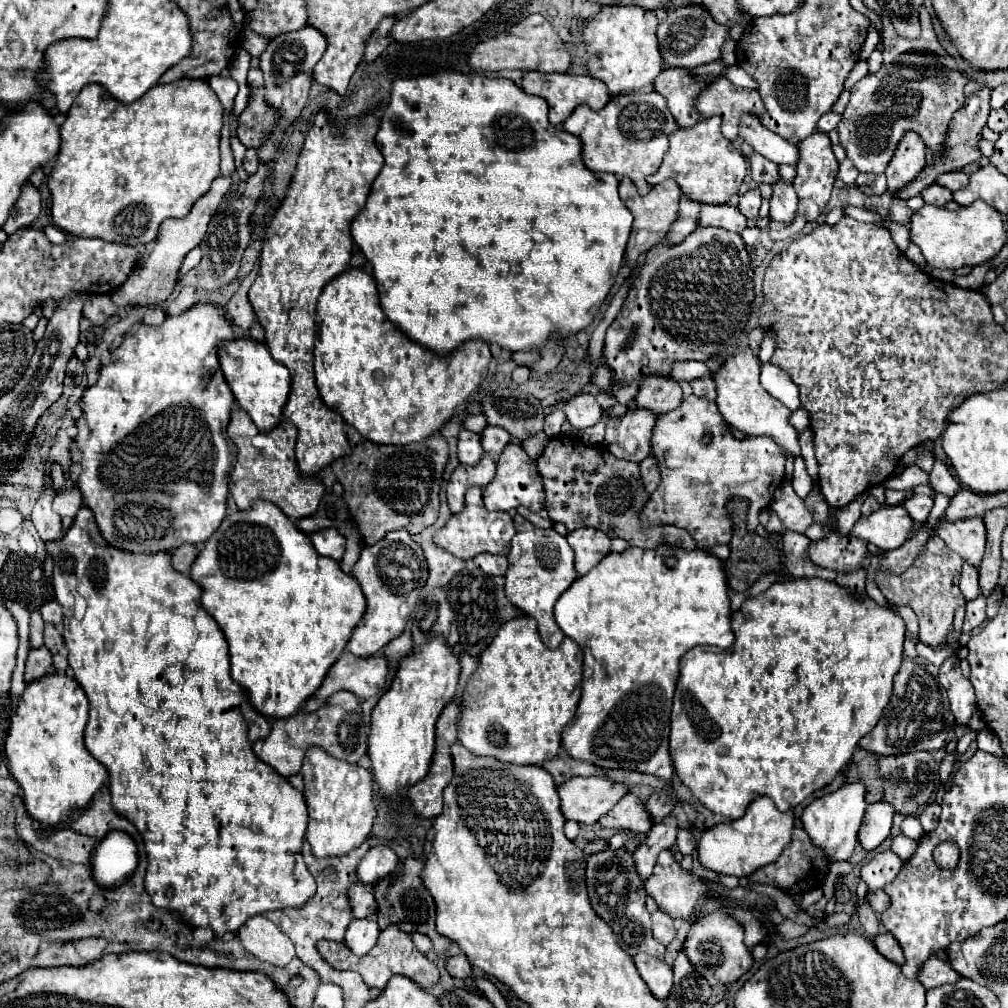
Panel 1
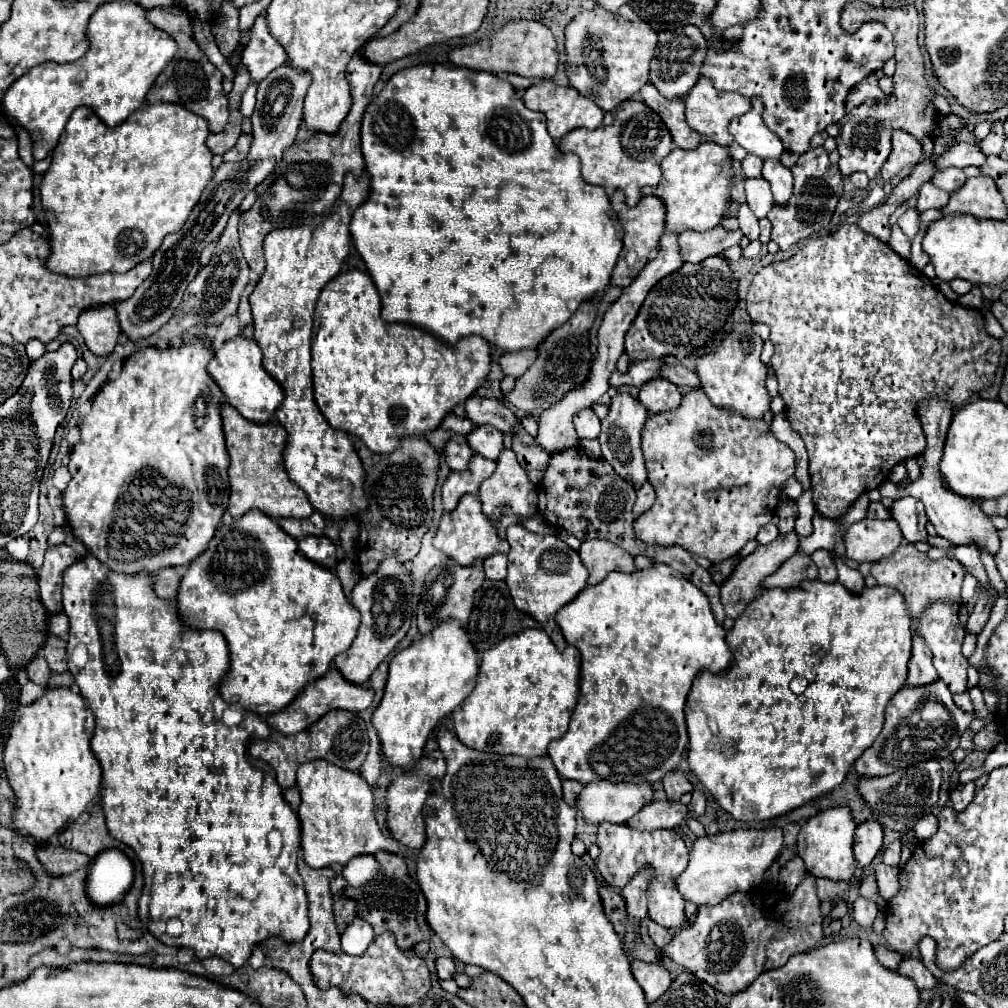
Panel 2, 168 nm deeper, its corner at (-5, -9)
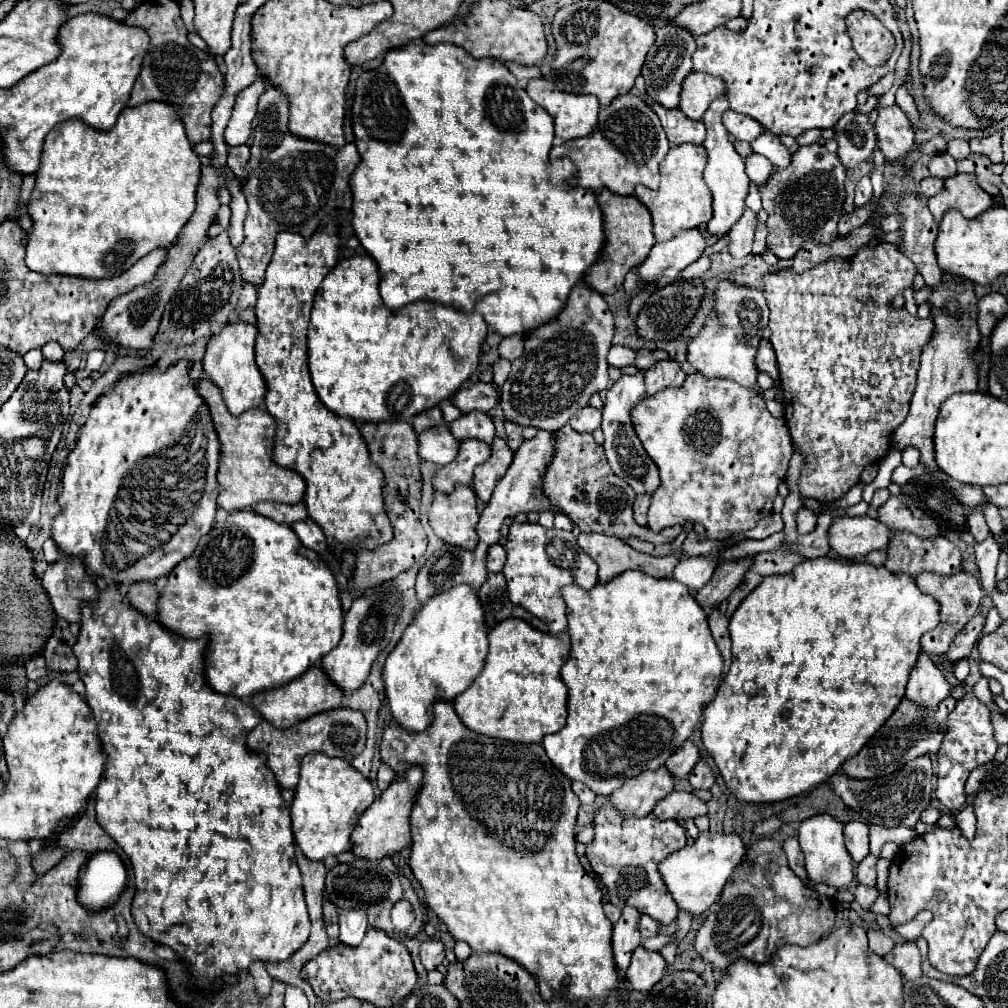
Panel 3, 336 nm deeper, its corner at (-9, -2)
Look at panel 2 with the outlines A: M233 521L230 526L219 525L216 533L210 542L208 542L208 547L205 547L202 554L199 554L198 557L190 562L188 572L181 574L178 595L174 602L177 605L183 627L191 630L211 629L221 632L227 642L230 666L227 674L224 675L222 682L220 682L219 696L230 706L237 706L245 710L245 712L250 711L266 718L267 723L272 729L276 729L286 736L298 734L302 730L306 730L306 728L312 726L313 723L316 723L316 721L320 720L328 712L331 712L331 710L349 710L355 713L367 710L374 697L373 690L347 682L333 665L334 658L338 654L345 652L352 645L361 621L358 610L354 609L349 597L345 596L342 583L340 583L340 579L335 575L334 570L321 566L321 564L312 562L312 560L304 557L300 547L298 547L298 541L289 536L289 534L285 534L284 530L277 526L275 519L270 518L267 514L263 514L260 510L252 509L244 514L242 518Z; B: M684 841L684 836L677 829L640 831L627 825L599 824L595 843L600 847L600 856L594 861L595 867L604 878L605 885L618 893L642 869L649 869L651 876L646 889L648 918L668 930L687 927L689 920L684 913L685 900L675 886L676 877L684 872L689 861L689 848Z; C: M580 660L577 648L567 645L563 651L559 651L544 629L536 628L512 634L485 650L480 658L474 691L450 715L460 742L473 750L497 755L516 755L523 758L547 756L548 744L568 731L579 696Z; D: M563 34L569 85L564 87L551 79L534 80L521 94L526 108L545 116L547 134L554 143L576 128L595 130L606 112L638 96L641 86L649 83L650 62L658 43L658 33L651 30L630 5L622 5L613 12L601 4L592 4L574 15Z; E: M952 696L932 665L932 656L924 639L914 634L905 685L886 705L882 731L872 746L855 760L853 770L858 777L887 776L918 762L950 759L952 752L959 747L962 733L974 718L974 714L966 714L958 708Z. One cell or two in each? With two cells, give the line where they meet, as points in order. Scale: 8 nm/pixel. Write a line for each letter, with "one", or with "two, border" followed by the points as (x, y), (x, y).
A: two, border (333, 666), (322, 676), (314, 681), (310, 681), (283, 708), (265, 717)
B: one
C: one
D: two, border (570, 84), (578, 93), (594, 101), (605, 112)
E: two, border (938, 679), (930, 684), (920, 686), (905, 685)

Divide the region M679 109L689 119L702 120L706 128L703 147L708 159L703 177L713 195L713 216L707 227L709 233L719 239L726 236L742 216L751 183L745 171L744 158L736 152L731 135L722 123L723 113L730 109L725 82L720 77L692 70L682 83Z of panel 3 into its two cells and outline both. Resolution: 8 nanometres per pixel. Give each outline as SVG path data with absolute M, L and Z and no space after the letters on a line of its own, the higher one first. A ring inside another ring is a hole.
M692 70L682 83L679 109L689 119L701 120L711 103L721 97L727 98L727 88L720 77Z
M718 98L711 103L701 119L706 128L703 147L708 157L703 177L713 195L713 216L707 227L709 233L718 239L726 236L732 230L732 226L735 226L740 216L742 216L742 212L745 209L744 201L748 197L749 183L751 183L745 171L744 158L736 152L731 135L724 127L724 123L722 123L722 115L728 109L730 109L730 106L727 98Z

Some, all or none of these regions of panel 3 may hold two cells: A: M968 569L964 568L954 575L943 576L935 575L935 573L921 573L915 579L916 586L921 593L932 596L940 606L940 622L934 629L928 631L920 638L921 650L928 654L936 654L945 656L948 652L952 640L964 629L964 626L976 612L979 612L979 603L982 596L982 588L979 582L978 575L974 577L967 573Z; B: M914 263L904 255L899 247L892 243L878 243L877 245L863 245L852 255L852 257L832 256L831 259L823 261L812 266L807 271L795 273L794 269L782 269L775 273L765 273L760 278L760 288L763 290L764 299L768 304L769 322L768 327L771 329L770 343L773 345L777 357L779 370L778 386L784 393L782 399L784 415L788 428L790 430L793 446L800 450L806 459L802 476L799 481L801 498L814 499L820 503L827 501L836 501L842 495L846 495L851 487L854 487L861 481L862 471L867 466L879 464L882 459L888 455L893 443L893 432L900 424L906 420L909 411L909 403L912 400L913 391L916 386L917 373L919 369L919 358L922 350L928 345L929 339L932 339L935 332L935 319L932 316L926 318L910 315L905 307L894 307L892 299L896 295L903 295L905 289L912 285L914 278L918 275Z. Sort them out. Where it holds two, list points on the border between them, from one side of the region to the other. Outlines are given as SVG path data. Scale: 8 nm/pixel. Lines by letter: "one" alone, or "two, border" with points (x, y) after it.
A: one
B: one

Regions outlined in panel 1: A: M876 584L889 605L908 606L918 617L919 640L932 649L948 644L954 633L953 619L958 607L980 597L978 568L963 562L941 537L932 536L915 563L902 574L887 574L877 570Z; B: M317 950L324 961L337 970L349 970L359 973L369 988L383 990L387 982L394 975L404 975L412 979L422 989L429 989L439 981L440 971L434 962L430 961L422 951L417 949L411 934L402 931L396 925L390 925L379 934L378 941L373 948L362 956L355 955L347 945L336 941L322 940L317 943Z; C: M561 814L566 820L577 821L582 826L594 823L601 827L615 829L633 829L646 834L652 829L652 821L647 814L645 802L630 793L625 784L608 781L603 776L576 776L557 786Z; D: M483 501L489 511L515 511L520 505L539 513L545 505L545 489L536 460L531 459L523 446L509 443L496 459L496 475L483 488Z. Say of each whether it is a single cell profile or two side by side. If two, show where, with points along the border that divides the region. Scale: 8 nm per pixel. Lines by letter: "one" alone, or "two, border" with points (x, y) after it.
A: two, border (964, 562), (960, 572), (959, 587), (962, 594), (968, 600)
B: one
C: two, border (629, 792), (601, 817), (597, 824)
D: one

